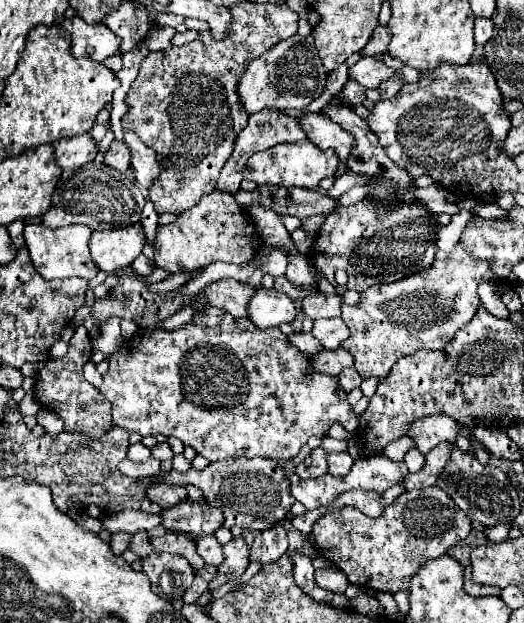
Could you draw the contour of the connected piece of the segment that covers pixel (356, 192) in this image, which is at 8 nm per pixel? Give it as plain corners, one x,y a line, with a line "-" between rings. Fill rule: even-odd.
356,185
337,199
337,206
350,206
356,204
366,197
367,192
368,188
366,186

